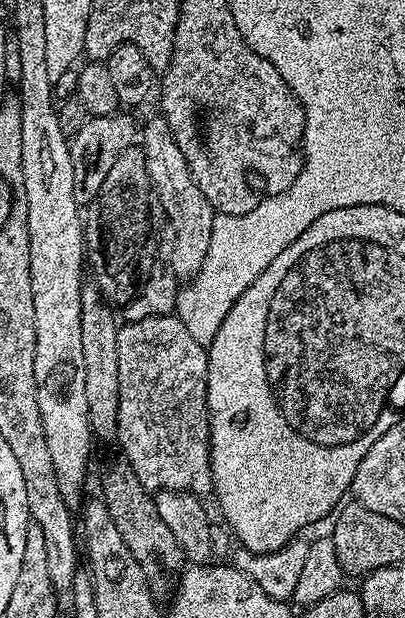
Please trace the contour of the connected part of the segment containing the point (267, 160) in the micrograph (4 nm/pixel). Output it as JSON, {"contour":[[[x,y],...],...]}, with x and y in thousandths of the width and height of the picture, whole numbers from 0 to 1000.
{"contour":[[[573,76],[563,83],[425,83],[425,95],[395,125],[395,150],[398,144],[395,188],[415,199],[504,322],[514,322],[541,346],[590,351],[630,338],[652,322],[721,303],[751,259],[741,236],[756,178],[711,134],[691,128],[691,115],[681,115],[662,95],[632,89],[622,76]]]}

